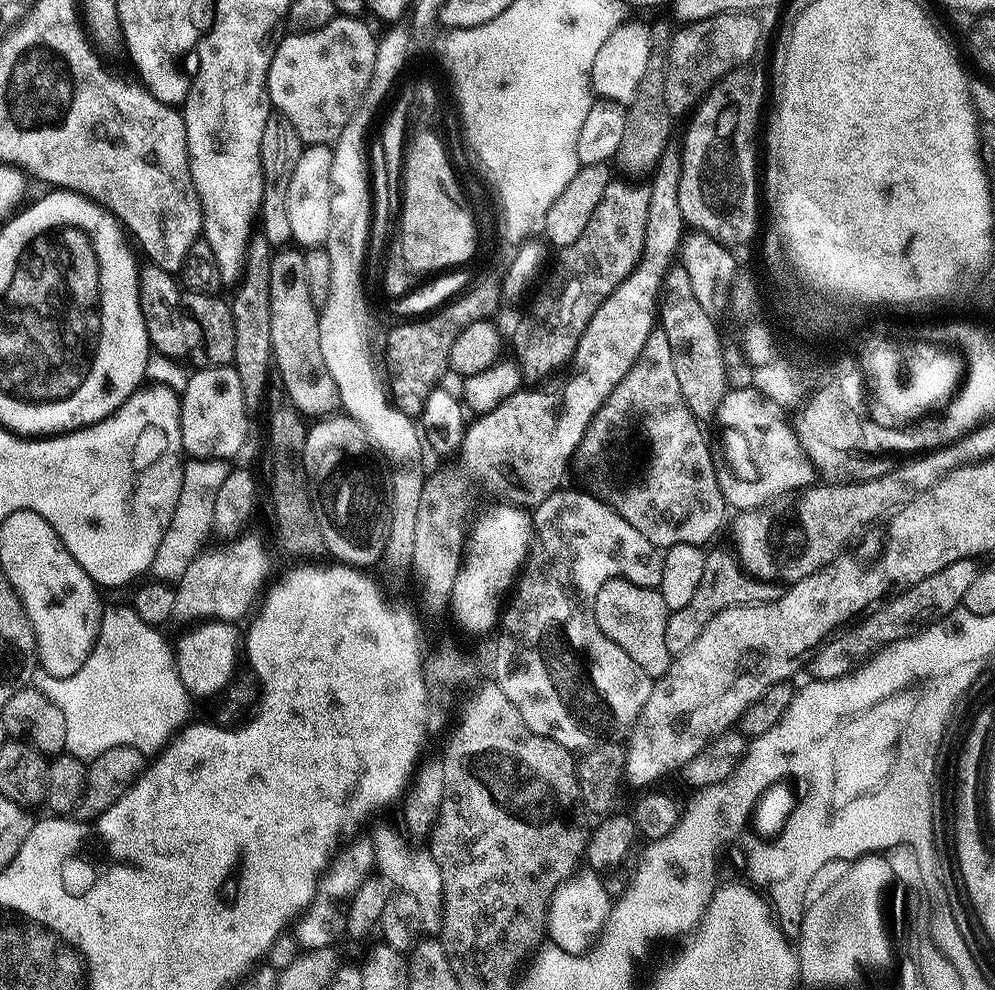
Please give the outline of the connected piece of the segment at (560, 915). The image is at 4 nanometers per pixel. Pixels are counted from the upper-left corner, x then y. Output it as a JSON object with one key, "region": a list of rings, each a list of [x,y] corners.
{"region":[[[577,870],[557,886],[550,898],[546,936],[562,950],[579,956],[596,943],[596,937],[604,929],[604,923],[612,909],[614,900],[608,895],[608,885],[591,870]]]}

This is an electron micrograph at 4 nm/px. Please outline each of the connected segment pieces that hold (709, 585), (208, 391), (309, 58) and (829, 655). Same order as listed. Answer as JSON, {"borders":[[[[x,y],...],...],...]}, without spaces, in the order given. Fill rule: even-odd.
{"borders":[[[[727,547],[716,548],[706,555],[706,570],[702,570],[702,582],[698,582],[698,590],[694,598],[682,610],[671,613],[666,622],[666,650],[670,650],[673,658],[690,650],[692,643],[706,630],[706,626],[719,612],[727,608],[737,608],[743,604],[769,604],[780,597],[782,588],[771,580],[757,580],[748,575],[736,559],[735,551]]],[[[204,366],[201,372],[193,371],[188,377],[188,385],[180,396],[180,425],[185,453],[198,460],[231,461],[244,448],[248,440],[248,420],[246,398],[242,394],[242,382],[235,366]]],[[[337,14],[330,22],[326,22],[326,26],[322,26],[318,30],[310,30],[309,32],[292,32],[284,41],[275,45],[272,53],[272,61],[270,62],[270,70],[268,71],[268,97],[272,99],[272,107],[281,116],[285,116],[290,122],[290,126],[294,126],[294,130],[298,130],[298,138],[301,145],[310,144],[327,144],[332,146],[336,143],[336,139],[342,134],[342,130],[346,130],[346,122],[350,122],[350,118],[355,114],[356,109],[360,106],[360,101],[364,99],[364,91],[370,86],[370,78],[374,74],[374,54],[376,53],[377,33],[372,33],[366,25],[363,24],[360,16],[345,16]]],[[[975,559],[959,560],[938,570],[938,574],[930,574],[930,578],[922,578],[922,582],[912,584],[896,594],[900,596],[893,595],[883,606],[869,611],[859,622],[853,623],[851,626],[845,627],[839,634],[833,635],[811,657],[811,679],[835,681],[840,676],[848,676],[872,653],[880,651],[888,644],[893,644],[896,640],[906,639],[913,633],[933,624],[934,621],[956,611],[963,605],[966,590],[973,584],[977,571],[978,564]]]]}

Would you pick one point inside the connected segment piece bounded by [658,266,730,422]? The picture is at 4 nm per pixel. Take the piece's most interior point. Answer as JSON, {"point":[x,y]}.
{"point":[698,352]}

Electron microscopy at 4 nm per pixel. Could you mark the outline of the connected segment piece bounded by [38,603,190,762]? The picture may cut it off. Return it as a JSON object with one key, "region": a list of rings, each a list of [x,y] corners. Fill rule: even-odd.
{"region":[[[124,604],[105,607],[101,611],[100,634],[78,674],[70,674],[70,678],[54,678],[44,674],[38,680],[40,691],[51,698],[58,710],[62,710],[62,718],[66,718],[67,755],[77,756],[85,762],[98,758],[98,754],[106,754],[106,750],[114,750],[114,746],[130,746],[145,754],[159,753],[190,720],[190,697],[176,669],[170,640],[168,644],[157,625],[142,622],[135,608]]]}

